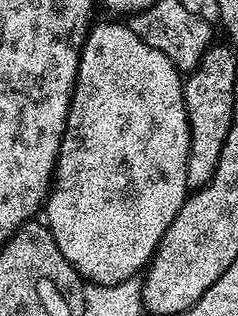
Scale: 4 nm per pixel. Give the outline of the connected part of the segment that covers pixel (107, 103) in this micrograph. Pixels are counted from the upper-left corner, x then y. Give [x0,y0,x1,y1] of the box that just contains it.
[46,21,190,285]

